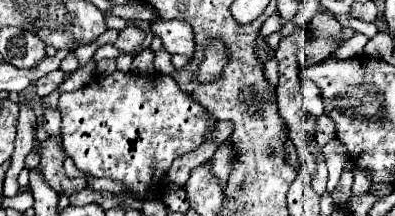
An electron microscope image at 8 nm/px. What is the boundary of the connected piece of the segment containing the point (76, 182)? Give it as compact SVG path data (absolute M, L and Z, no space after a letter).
M49 137L41 149L41 165L39 165L39 175L45 179L45 183L49 187L53 187L53 191L57 191L59 195L65 193L65 195L73 195L77 191L81 191L83 185L87 185L85 177L81 179L69 179L63 171L63 147L59 143L59 139L53 139Z

